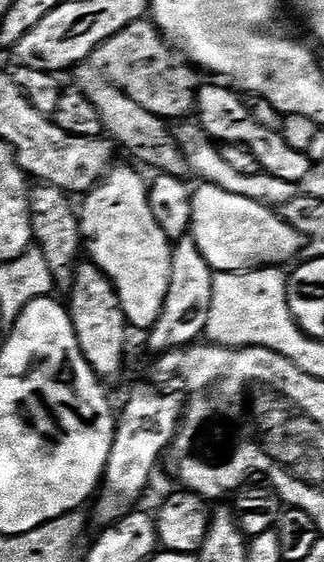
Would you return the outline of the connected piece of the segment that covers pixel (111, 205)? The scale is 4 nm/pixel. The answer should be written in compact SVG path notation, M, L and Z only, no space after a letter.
M112 166L86 192L84 199L87 200L83 207L81 203L78 212L79 228L83 230L86 254L91 254L88 255L90 262L99 267L115 286L128 324L132 328L150 329L154 327L157 317L161 317L161 309L169 293L173 243L165 237L165 233L161 233L161 225L157 225L153 209L149 209L148 180L143 180L134 171L134 166L119 166Z

